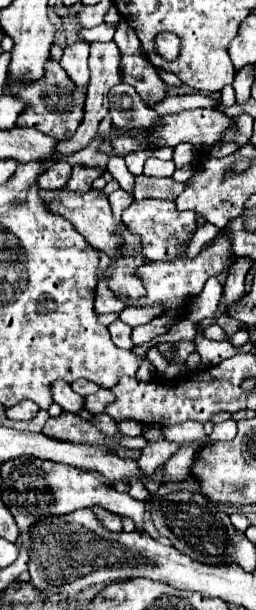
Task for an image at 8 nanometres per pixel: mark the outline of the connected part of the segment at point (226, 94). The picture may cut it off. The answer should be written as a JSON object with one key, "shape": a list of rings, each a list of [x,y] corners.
{"shape":[[[227,85],[221,90],[221,107],[220,111],[224,112],[224,110],[236,102],[235,91],[232,85]]]}

